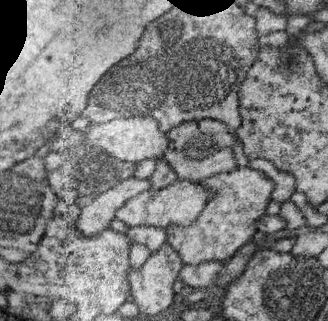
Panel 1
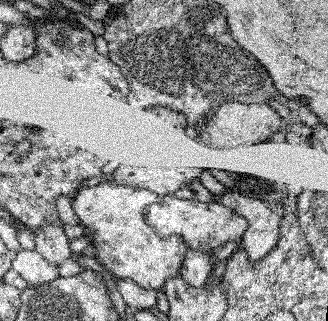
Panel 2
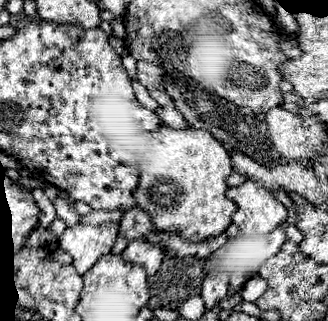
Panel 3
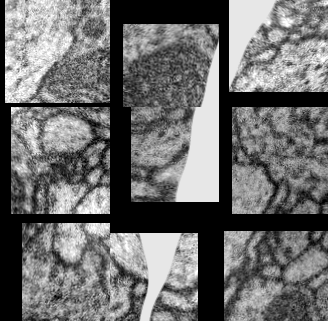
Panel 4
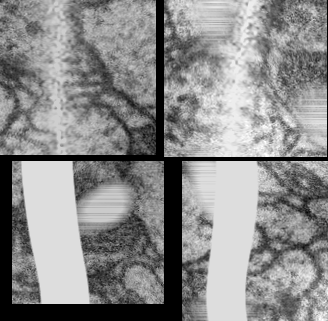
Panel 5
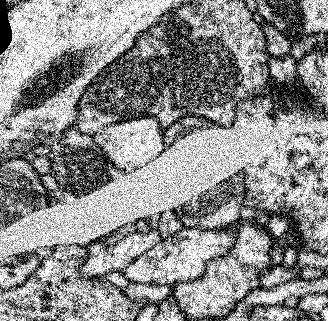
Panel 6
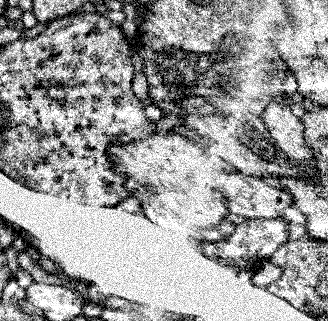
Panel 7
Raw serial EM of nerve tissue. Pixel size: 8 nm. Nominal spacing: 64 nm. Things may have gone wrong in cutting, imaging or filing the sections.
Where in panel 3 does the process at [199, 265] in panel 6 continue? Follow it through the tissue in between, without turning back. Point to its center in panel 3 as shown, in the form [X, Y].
[257, 211]

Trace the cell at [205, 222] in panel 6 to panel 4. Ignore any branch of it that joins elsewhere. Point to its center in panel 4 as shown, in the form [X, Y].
[152, 150]

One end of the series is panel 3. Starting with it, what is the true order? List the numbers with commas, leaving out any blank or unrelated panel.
3, 7, 5, 4, 2, 1, 6

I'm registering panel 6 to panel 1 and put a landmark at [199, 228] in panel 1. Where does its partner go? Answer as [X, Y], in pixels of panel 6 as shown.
[201, 279]

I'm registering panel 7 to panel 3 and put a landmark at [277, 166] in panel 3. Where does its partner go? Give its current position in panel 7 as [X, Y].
[279, 159]

